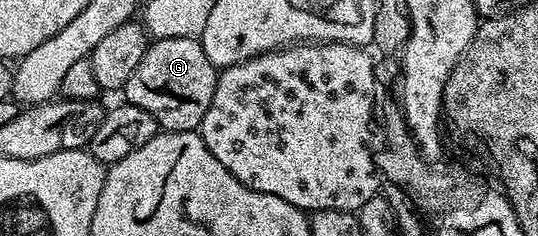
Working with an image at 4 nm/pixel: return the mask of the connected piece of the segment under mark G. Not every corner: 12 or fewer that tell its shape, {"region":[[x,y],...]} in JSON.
{"region":[[198,37],[156,38],[123,85],[164,131],[198,131],[219,75]]}

